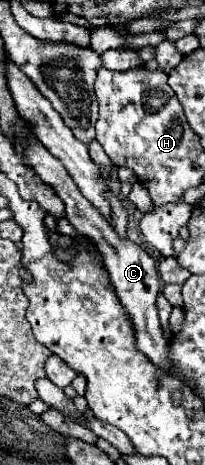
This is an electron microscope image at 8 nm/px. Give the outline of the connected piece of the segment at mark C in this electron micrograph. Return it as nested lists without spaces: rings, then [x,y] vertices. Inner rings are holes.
[[[35,141],[33,145],[29,145],[29,151],[27,151],[27,161],[29,165],[35,169],[35,173],[45,181],[49,183],[55,193],[63,199],[65,203],[65,213],[67,213],[67,219],[69,223],[81,231],[83,235],[87,235],[89,239],[93,239],[99,247],[99,251],[103,253],[103,259],[105,259],[105,267],[111,275],[111,281],[117,289],[117,295],[121,299],[121,303],[125,305],[125,309],[131,313],[133,317],[133,325],[135,325],[135,331],[137,331],[137,347],[141,347],[141,351],[157,365],[161,363],[161,367],[165,367],[165,351],[169,349],[169,343],[167,339],[163,337],[163,329],[161,329],[161,323],[159,323],[159,315],[157,315],[157,305],[155,305],[155,299],[159,295],[159,277],[157,277],[157,267],[155,267],[155,261],[149,257],[149,253],[135,245],[133,241],[129,239],[121,239],[109,225],[107,221],[99,215],[99,211],[79,193],[77,185],[73,183],[73,179],[69,177],[69,173],[65,171],[65,167],[53,157],[49,155],[49,151],[45,151],[45,147]]]

